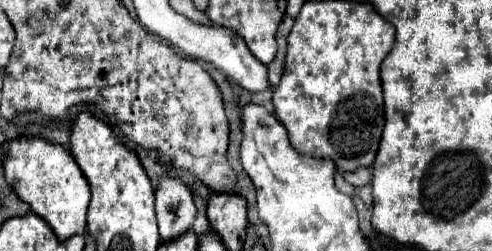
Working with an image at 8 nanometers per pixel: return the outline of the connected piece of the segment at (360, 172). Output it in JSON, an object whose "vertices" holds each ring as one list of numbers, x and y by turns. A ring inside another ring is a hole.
{"vertices":[[358,168,358,170,354,170,354,172,346,172,344,178,346,178,352,186,364,186,364,184,368,184,368,182,372,180,372,172,370,172,370,168]]}

